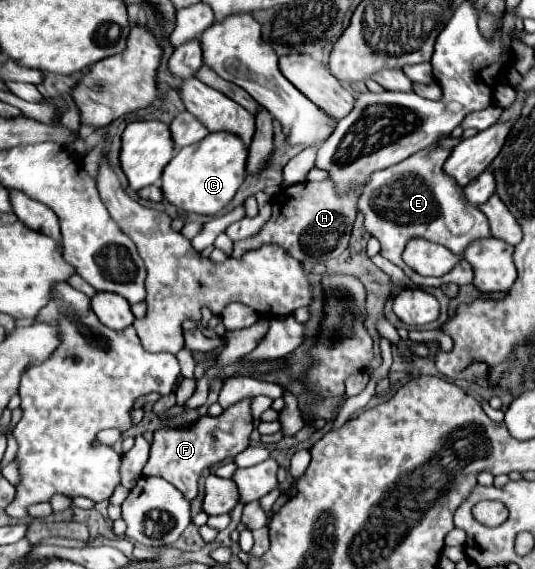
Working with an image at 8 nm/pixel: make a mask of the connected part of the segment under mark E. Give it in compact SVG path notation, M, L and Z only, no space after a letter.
M433 142L431 146L411 154L409 158L373 172L365 182L363 194L357 200L357 212L363 214L363 228L381 242L381 256L403 268L403 272L419 286L441 286L449 282L455 282L459 286L471 284L473 270L469 268L469 264L459 262L441 278L419 276L401 260L401 254L411 238L419 236L429 242L443 244L455 254L461 254L469 242L491 236L489 224L485 224L485 216L481 216L481 212L473 204L469 204L463 188L443 172L443 164L449 154L451 150L441 148L439 142Z

